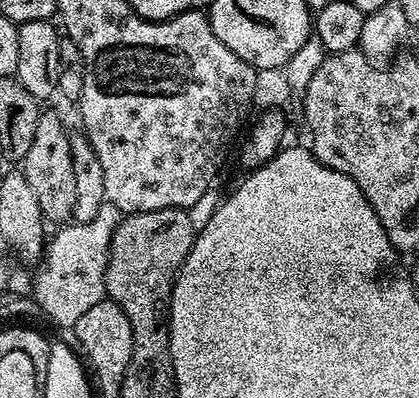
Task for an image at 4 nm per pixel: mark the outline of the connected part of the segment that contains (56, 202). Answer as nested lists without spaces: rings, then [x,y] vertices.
[[[40,111],[37,135],[29,146],[29,154],[21,161],[23,177],[29,182],[44,217],[51,216],[58,222],[70,221],[73,217],[73,202],[76,201],[75,179],[73,178],[73,154],[71,136],[63,125],[63,120],[55,112]]]

